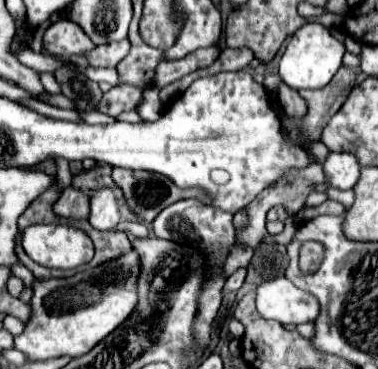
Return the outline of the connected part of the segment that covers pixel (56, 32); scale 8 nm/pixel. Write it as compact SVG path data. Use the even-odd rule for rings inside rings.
M61 19L45 29L43 49L49 55L67 59L69 55L83 55L91 51L91 45L93 41L71 19Z

